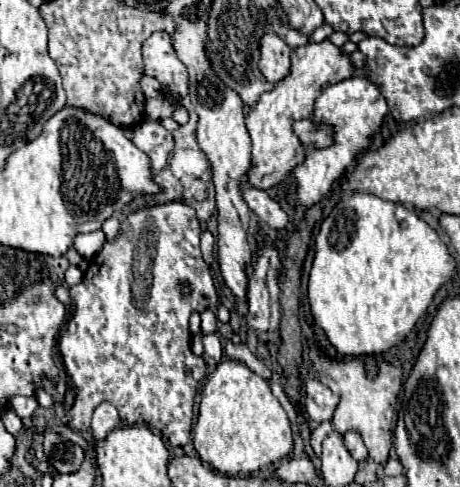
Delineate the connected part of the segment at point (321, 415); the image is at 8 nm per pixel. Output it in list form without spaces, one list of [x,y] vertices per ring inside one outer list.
[[[308,380],[306,386],[304,386],[304,410],[306,414],[316,422],[326,422],[326,420],[332,420],[334,416],[334,410],[340,402],[340,398],[336,394],[330,392],[328,386],[324,386],[320,380]]]

